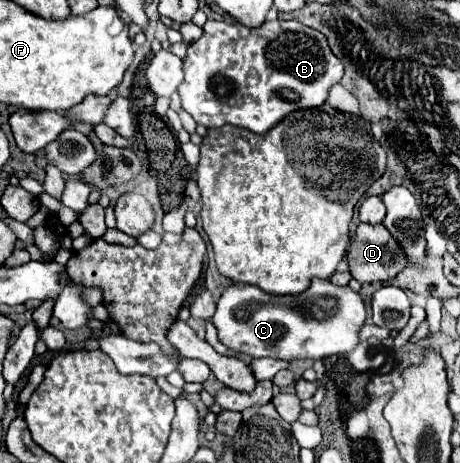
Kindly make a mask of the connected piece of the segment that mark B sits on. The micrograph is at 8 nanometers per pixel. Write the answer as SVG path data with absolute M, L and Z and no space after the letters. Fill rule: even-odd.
M208 19L204 23L204 35L188 45L184 73L186 77L178 87L178 93L182 99L182 109L188 111L196 123L208 129L234 125L264 135L292 111L322 107L330 87L342 79L344 67L342 61L330 51L328 41L320 31L294 19L272 19L260 27L242 27L240 23Z

